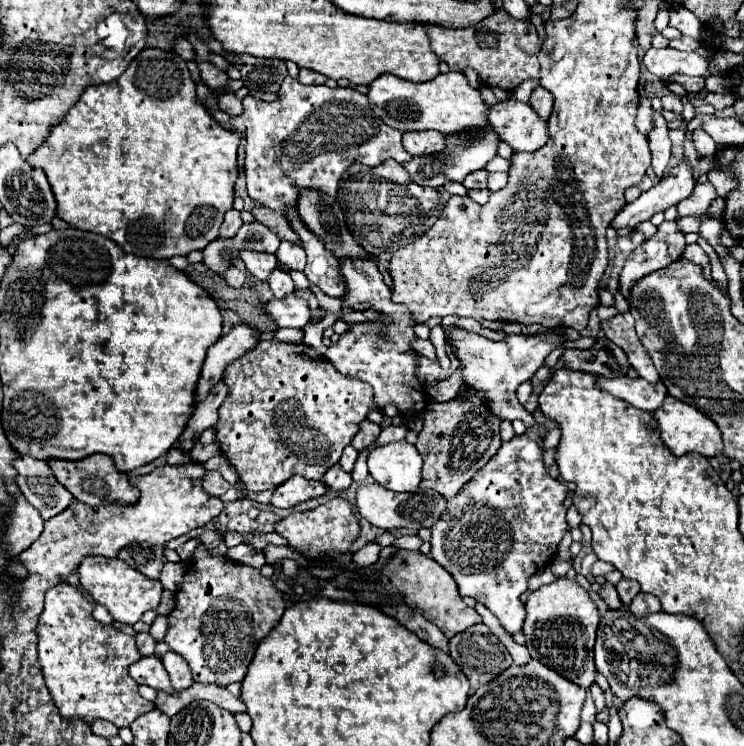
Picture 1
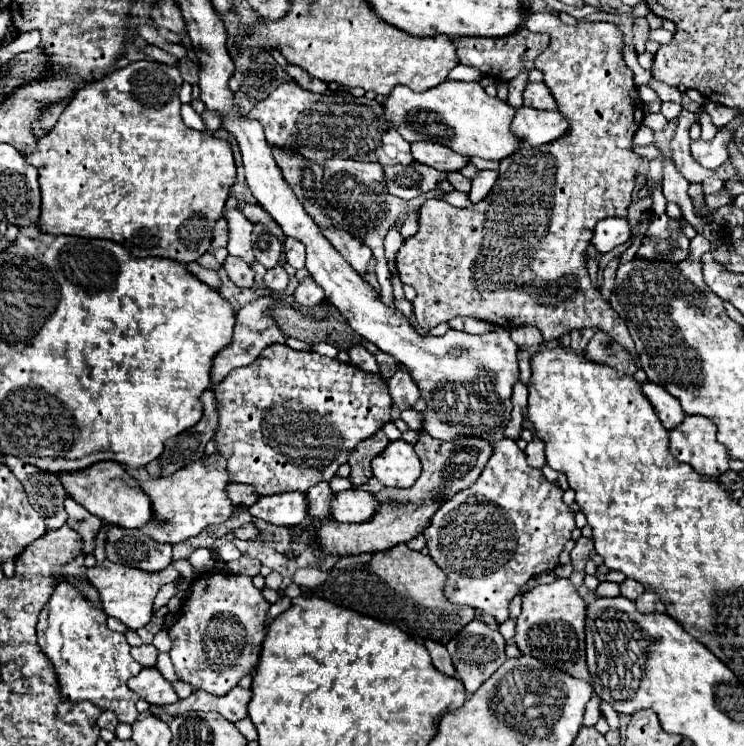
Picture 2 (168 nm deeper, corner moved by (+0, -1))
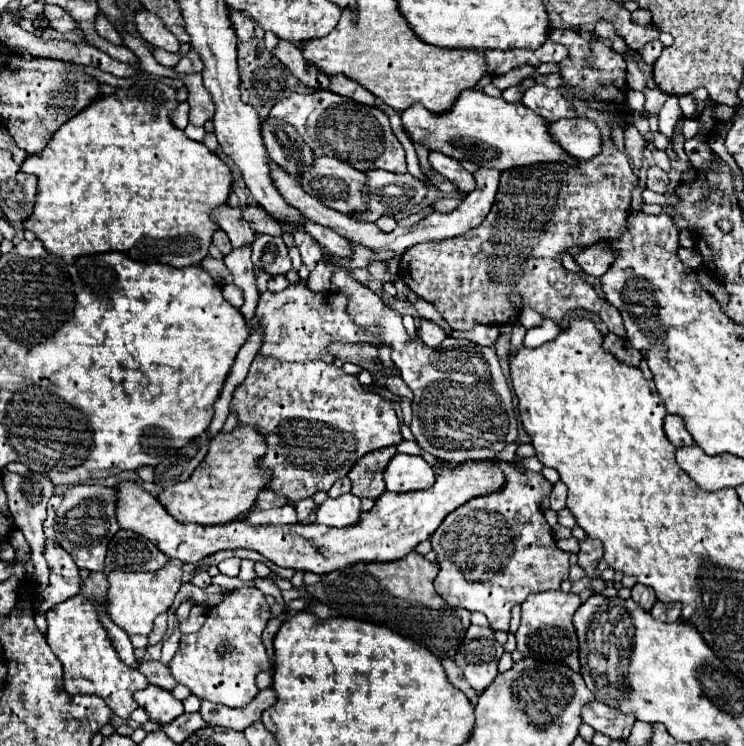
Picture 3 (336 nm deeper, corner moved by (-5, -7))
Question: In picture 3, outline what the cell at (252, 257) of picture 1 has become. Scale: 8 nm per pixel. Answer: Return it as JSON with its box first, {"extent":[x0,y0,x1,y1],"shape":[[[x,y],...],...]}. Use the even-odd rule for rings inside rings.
{"extent":[213,204,255,248],"shape":[[[227,204],[215,208],[215,210],[213,210],[213,222],[217,224],[219,230],[223,230],[223,232],[229,236],[233,248],[251,244],[251,240],[255,238],[255,232],[253,232],[251,226],[243,220],[239,208],[231,208],[231,206],[227,206]]]}

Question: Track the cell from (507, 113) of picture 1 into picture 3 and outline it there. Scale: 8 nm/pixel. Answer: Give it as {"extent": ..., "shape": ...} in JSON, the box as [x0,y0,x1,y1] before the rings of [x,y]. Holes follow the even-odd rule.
{"extent":[549,118,601,160],"shape":[[[569,118],[549,124],[553,140],[579,160],[595,158],[601,152],[599,128],[593,120],[587,118]]]}

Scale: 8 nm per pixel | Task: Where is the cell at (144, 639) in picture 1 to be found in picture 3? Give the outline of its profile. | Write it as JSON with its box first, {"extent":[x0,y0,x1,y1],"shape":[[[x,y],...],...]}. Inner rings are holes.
{"extent":[139,662,177,692],"shape":[[[139,662],[139,672],[145,674],[145,678],[151,684],[155,684],[155,686],[159,686],[163,690],[171,692],[177,686],[177,682],[171,676],[169,668],[165,664],[161,664],[161,662]]]}

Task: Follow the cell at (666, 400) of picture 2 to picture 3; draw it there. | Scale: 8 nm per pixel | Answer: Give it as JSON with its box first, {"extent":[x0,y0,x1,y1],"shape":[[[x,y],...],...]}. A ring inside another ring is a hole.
{"extent":[665,414,693,448],"shape":[[[671,414],[665,416],[665,434],[667,434],[669,442],[671,442],[675,448],[691,446],[691,444],[693,444],[693,438],[691,438],[691,434],[683,428],[683,420],[681,420],[679,416],[671,416]]]}

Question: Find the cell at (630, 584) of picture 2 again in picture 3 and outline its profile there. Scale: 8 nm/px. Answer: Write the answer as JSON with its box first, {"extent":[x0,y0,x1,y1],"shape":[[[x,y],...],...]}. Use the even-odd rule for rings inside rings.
{"extent":[631,584,655,610],"shape":[[[635,584],[633,586],[633,594],[631,594],[631,598],[643,608],[643,610],[651,610],[653,608],[653,604],[655,604],[655,592],[651,590],[651,588],[647,588],[645,584]]]}

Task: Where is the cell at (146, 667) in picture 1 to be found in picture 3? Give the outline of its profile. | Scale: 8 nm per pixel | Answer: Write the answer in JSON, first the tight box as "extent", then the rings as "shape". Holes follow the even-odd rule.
{"extent":[135,686,183,724],"shape":[[[147,686],[141,692],[135,692],[135,702],[147,710],[149,720],[157,722],[157,724],[169,724],[171,720],[175,720],[177,716],[181,716],[183,704],[167,690],[159,688],[159,686]]]}

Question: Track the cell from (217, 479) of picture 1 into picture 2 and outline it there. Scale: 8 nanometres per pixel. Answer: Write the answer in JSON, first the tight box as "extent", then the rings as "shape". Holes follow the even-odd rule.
{"extent":[226,482,260,506],"shape":[[[230,482],[226,486],[226,494],[232,500],[232,504],[236,504],[236,506],[240,506],[240,504],[242,506],[252,506],[260,498],[252,486],[248,486],[248,484],[234,484],[234,482]]]}

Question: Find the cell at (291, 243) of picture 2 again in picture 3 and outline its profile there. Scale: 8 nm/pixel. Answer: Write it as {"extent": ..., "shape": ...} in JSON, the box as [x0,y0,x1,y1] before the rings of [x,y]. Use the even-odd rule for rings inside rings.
{"extent":[295,230,321,270],"shape":[[[295,230],[295,244],[297,244],[297,248],[299,248],[299,252],[301,252],[301,258],[303,258],[303,264],[309,268],[309,270],[313,270],[315,266],[317,266],[317,262],[321,260],[321,246],[319,244],[315,244],[315,240],[307,234],[307,232],[303,232],[303,230]]]}

